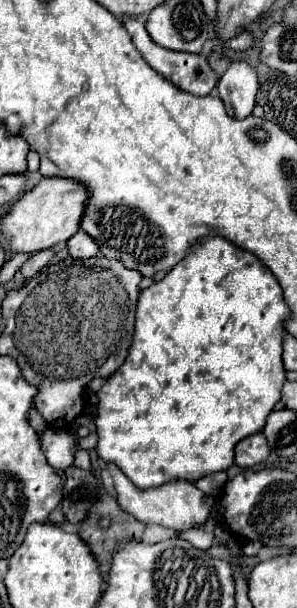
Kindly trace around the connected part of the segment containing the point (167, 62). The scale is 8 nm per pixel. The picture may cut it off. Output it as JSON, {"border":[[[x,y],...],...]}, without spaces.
{"border":[[[127,18],[125,22],[125,28],[127,32],[131,34],[137,50],[141,52],[141,56],[145,58],[145,62],[155,68],[163,78],[167,78],[169,82],[173,82],[177,88],[189,92],[189,94],[195,94],[195,96],[209,96],[217,84],[217,74],[213,72],[213,68],[209,66],[207,62],[207,56],[205,54],[185,54],[185,52],[173,52],[173,50],[167,50],[167,48],[159,48],[151,36],[147,34],[145,30],[145,24],[139,20],[139,18]]]}

